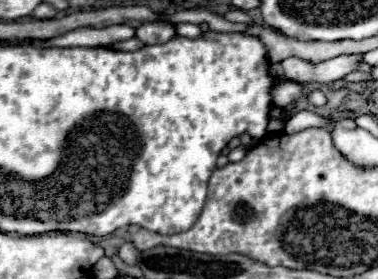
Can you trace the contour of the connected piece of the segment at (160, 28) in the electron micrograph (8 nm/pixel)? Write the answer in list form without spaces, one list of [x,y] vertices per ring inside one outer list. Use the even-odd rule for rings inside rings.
[[[155,21],[155,23],[143,23],[143,27],[137,29],[137,39],[145,45],[155,45],[155,43],[165,43],[171,37],[175,37],[175,25],[165,23],[165,21]]]

